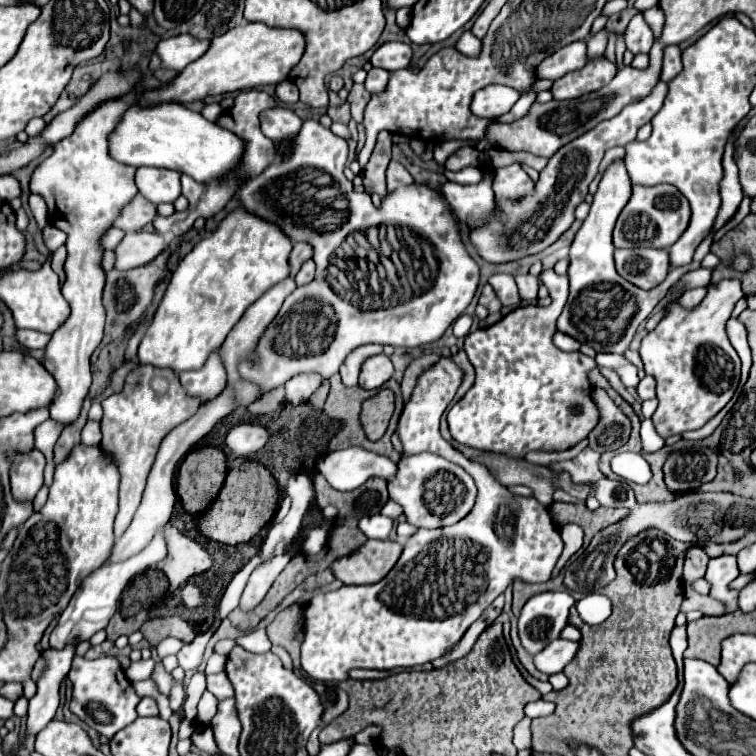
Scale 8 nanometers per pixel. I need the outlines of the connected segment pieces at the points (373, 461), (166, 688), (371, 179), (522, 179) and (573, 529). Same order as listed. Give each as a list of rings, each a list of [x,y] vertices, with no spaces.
[[[363,447],[333,451],[319,461],[317,469],[337,491],[353,491],[371,477],[391,479],[391,475],[395,475],[395,463],[389,457]]]
[[[157,663],[157,665],[155,665],[155,671],[153,671],[151,679],[155,681],[155,685],[157,685],[157,689],[160,693],[167,696],[170,694],[173,677],[163,669],[163,663]]]
[[[381,131],[377,135],[377,145],[373,149],[373,155],[361,171],[361,179],[363,179],[363,187],[365,187],[367,195],[371,195],[371,193],[377,193],[379,197],[389,195],[387,185],[385,185],[385,171],[391,161],[391,145],[393,145],[391,137],[393,135],[389,131]]]
[[[513,163],[509,167],[495,169],[493,191],[495,191],[495,197],[499,197],[499,199],[521,199],[521,197],[531,195],[533,181],[521,169],[519,163]]]
[[[565,525],[563,529],[561,529],[561,537],[563,537],[563,543],[565,543],[565,547],[563,547],[563,553],[561,553],[561,557],[559,557],[559,561],[557,561],[557,565],[555,565],[555,573],[553,575],[557,575],[561,569],[563,569],[563,565],[569,561],[569,557],[577,551],[577,549],[581,549],[581,545],[583,545],[583,531],[577,527],[577,525]]]

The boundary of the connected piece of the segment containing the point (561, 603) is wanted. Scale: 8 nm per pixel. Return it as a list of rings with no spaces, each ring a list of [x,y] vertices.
[[[567,591],[533,595],[519,615],[519,639],[527,653],[537,655],[567,625],[569,609],[575,599]]]

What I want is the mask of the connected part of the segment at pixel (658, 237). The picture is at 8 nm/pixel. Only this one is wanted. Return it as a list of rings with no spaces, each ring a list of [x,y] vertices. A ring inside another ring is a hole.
[[[659,185],[659,187],[633,187],[629,203],[623,207],[615,231],[613,231],[613,245],[615,247],[653,247],[653,249],[667,249],[671,247],[687,229],[691,217],[691,209],[687,199],[679,193],[677,187]]]

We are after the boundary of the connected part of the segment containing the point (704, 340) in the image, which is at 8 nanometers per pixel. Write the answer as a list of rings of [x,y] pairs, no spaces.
[[[723,279],[709,285],[705,299],[693,309],[671,301],[665,305],[665,317],[641,341],[643,369],[657,381],[659,407],[653,413],[653,423],[661,437],[703,427],[733,397],[739,385],[741,361],[729,343],[725,323],[743,295],[739,279]]]

